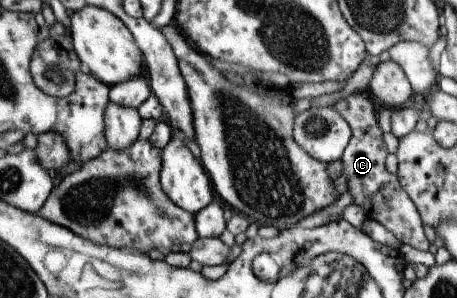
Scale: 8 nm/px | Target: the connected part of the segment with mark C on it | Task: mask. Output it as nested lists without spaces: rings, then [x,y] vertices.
[[[354,92],[347,95],[346,98],[342,98],[334,102],[331,106],[337,113],[344,117],[344,120],[348,123],[351,137],[348,144],[344,147],[343,153],[340,155],[340,164],[342,164],[340,179],[350,193],[352,202],[356,204],[358,208],[362,208],[366,219],[376,221],[381,224],[388,232],[391,232],[401,244],[408,244],[412,248],[418,250],[428,250],[428,240],[424,235],[422,229],[423,223],[419,217],[418,211],[414,206],[414,203],[410,200],[410,197],[406,194],[406,191],[400,186],[397,175],[389,173],[385,167],[385,158],[387,155],[386,147],[382,141],[382,131],[378,127],[375,102],[365,92]]]

